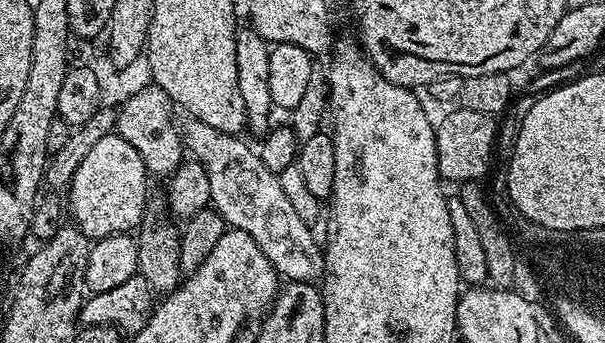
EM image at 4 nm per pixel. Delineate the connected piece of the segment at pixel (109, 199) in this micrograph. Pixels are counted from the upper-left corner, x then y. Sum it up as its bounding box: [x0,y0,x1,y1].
[66,132,150,240]

